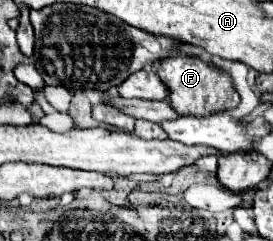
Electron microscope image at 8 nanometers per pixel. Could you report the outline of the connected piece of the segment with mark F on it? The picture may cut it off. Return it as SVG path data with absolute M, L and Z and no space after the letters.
M176 54L170 58L164 58L158 70L160 80L172 90L170 102L176 112L182 116L208 116L212 112L222 112L238 106L240 96L234 88L234 80L230 72L218 68L212 62L204 62L198 56L186 56L186 54Z

